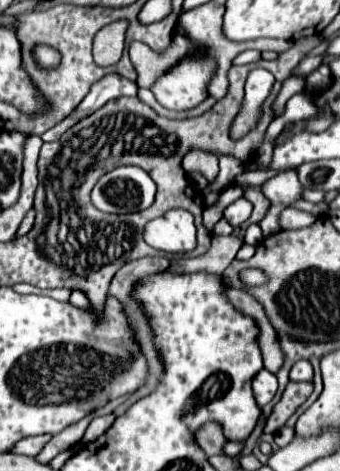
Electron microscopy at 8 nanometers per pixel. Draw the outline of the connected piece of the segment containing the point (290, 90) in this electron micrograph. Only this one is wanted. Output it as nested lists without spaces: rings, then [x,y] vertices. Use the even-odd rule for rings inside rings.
[[[290,76],[290,78],[284,82],[280,94],[278,94],[276,100],[274,100],[274,102],[276,102],[276,104],[272,106],[272,108],[274,108],[274,114],[276,114],[276,116],[282,114],[282,112],[284,112],[284,106],[286,106],[286,100],[288,100],[292,94],[300,92],[300,90],[304,90],[304,80],[296,78],[296,76]]]

